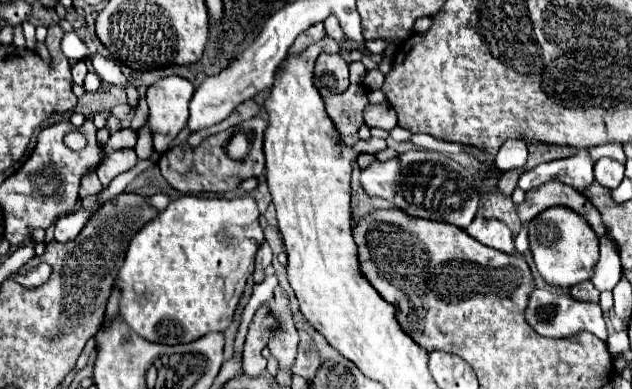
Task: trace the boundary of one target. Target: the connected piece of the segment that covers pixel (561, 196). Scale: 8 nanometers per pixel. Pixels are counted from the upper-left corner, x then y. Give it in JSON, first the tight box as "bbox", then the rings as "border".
{"bbox":[518,181,604,237],"border":[[[548,181],[548,183],[542,183],[540,187],[528,191],[526,201],[518,207],[518,217],[522,219],[522,223],[528,223],[538,213],[542,213],[550,207],[568,207],[568,209],[576,211],[578,215],[582,215],[588,221],[598,237],[604,235],[602,217],[596,211],[596,207],[592,207],[592,203],[588,203],[588,199],[584,199],[584,195],[580,191],[576,191],[574,187],[564,185],[560,181]]]}

